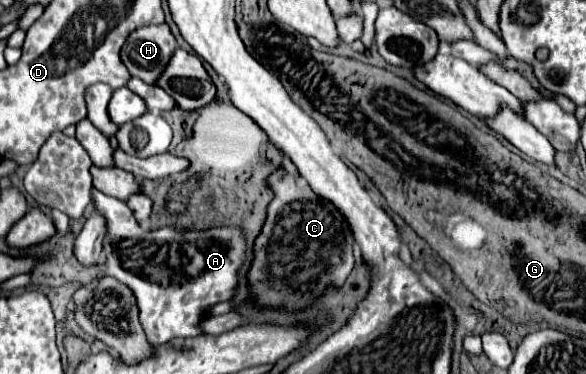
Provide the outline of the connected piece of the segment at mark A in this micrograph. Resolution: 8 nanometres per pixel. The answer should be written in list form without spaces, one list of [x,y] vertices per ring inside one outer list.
[[[93,190],[95,210],[107,220],[107,236],[103,240],[103,250],[107,254],[107,272],[115,276],[119,282],[127,284],[137,298],[139,314],[143,330],[153,346],[161,346],[171,338],[191,338],[203,334],[201,322],[209,316],[209,310],[225,300],[231,300],[239,286],[239,270],[247,260],[247,240],[243,238],[243,228],[239,226],[215,226],[211,230],[175,230],[175,228],[159,228],[159,230],[143,230],[131,208],[123,200],[115,200],[111,196]]]

